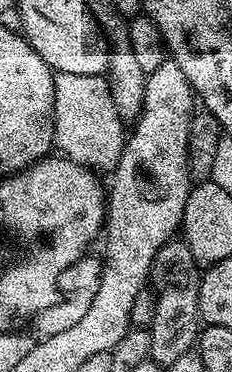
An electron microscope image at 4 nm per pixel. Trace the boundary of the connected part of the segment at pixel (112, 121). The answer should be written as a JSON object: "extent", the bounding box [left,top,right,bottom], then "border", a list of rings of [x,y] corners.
{"extent":[53,73,127,172],"border":[[[56,73],[54,80],[53,141],[56,149],[64,157],[94,172],[112,172],[125,147],[127,126],[121,121],[119,112],[115,112],[108,79],[100,74]]]}

